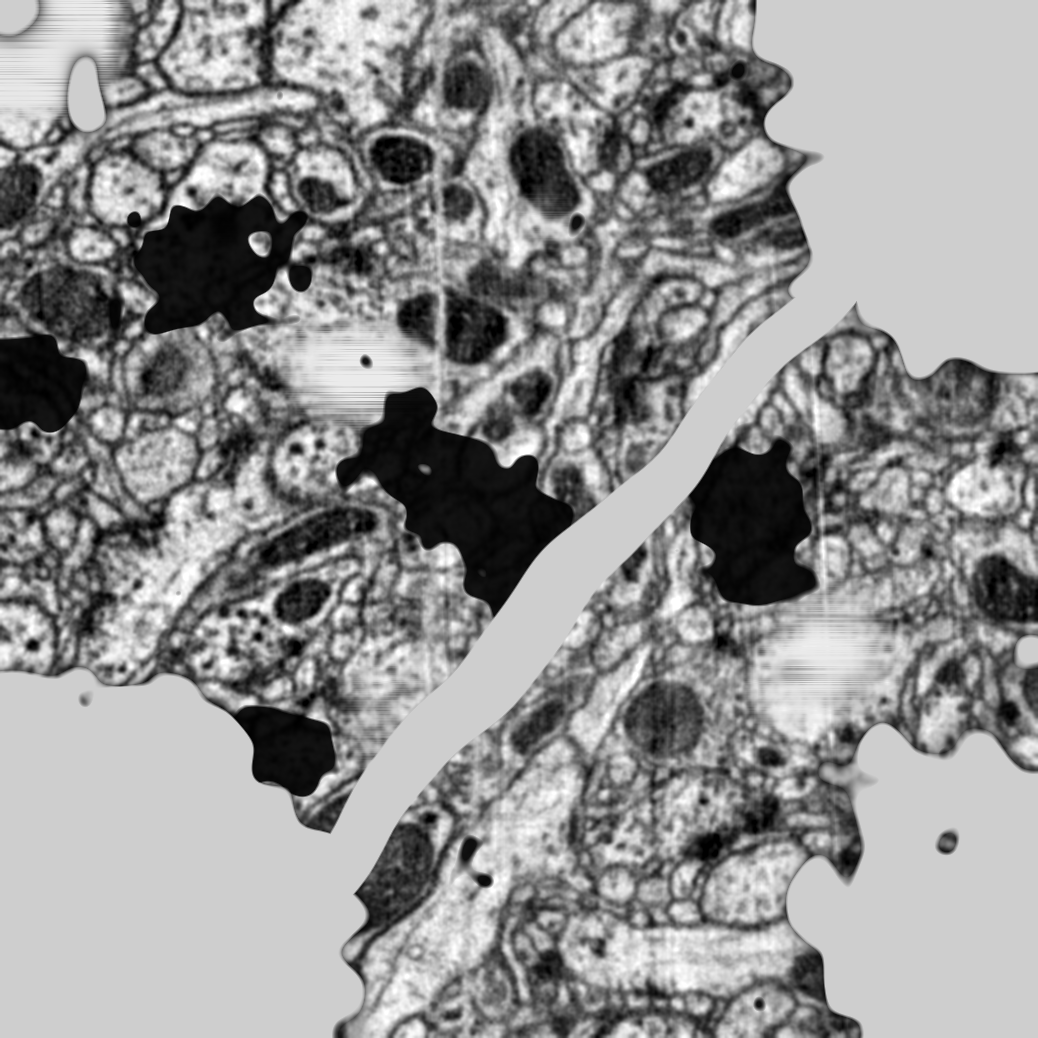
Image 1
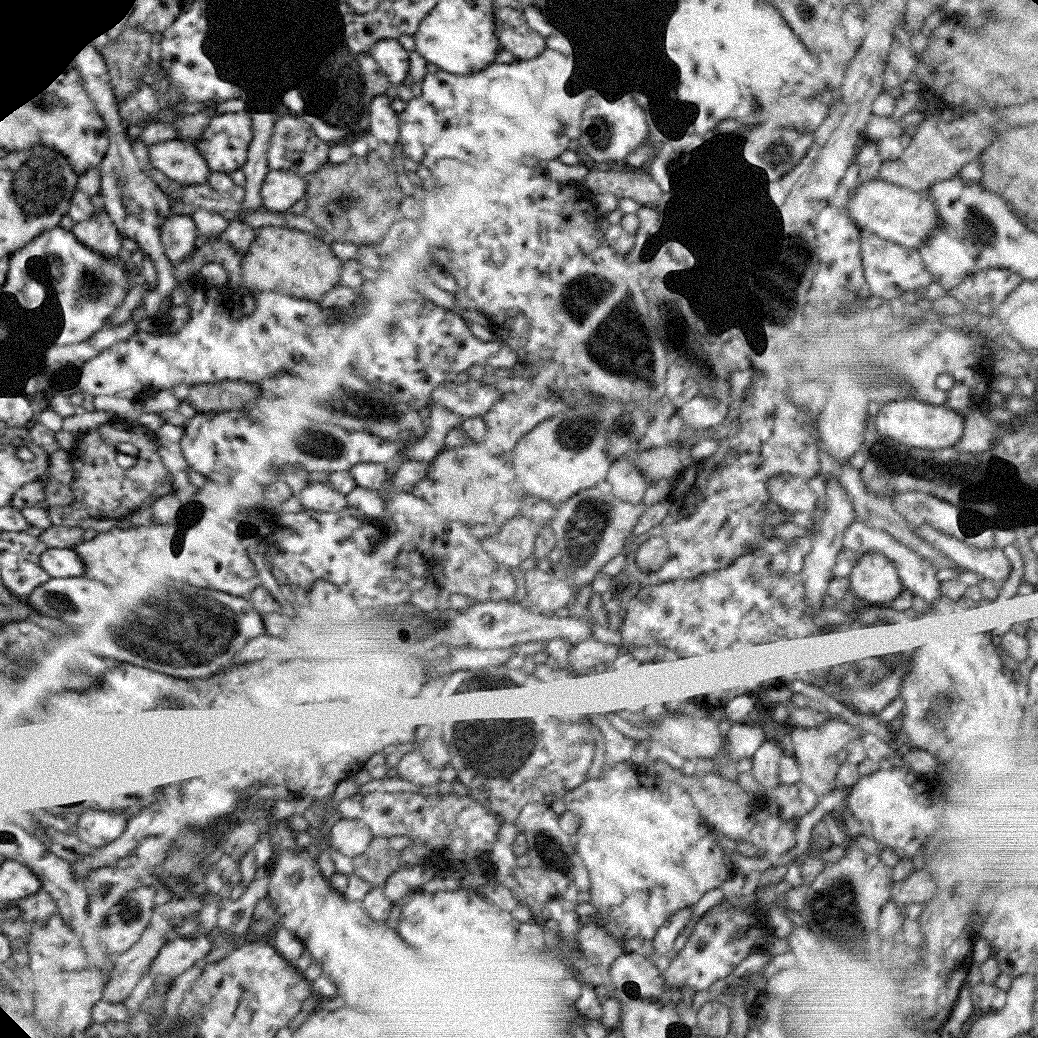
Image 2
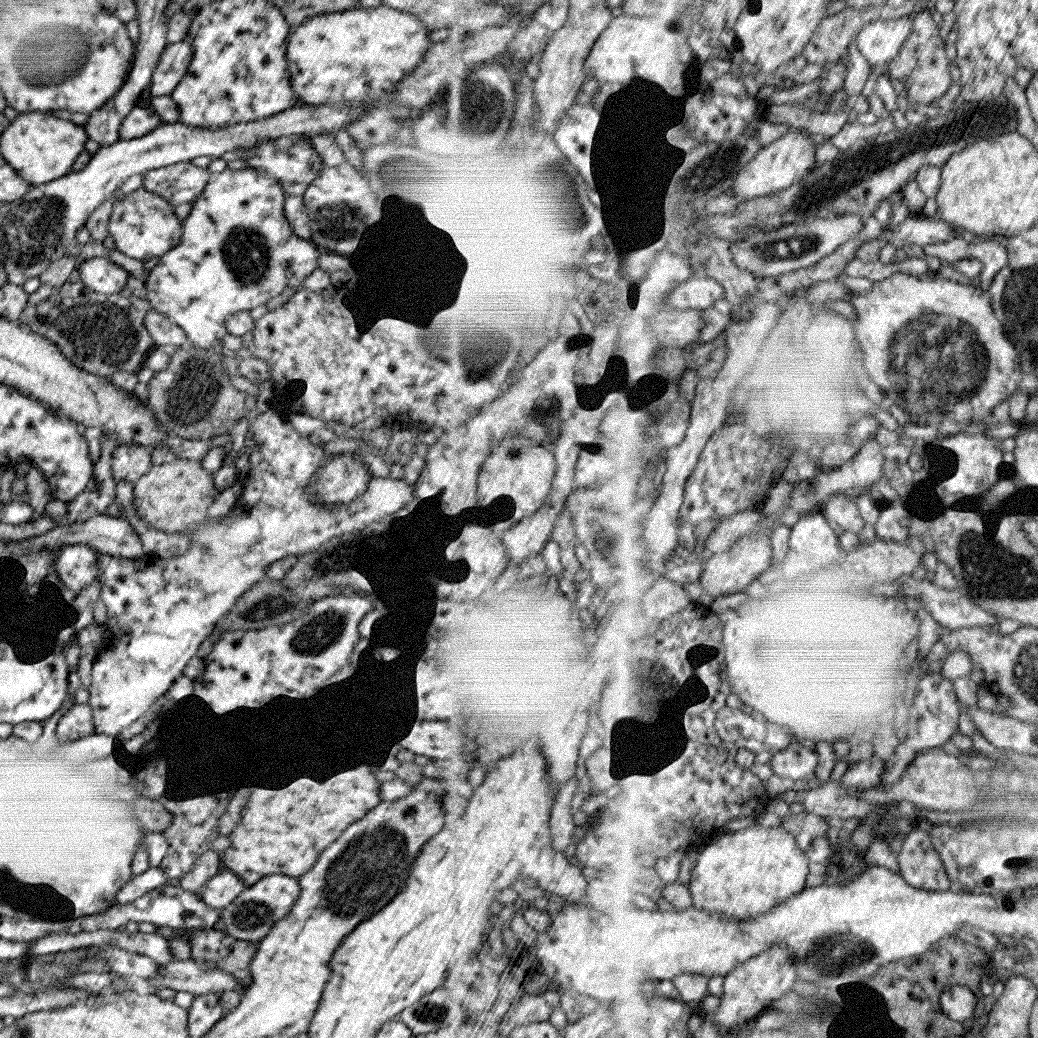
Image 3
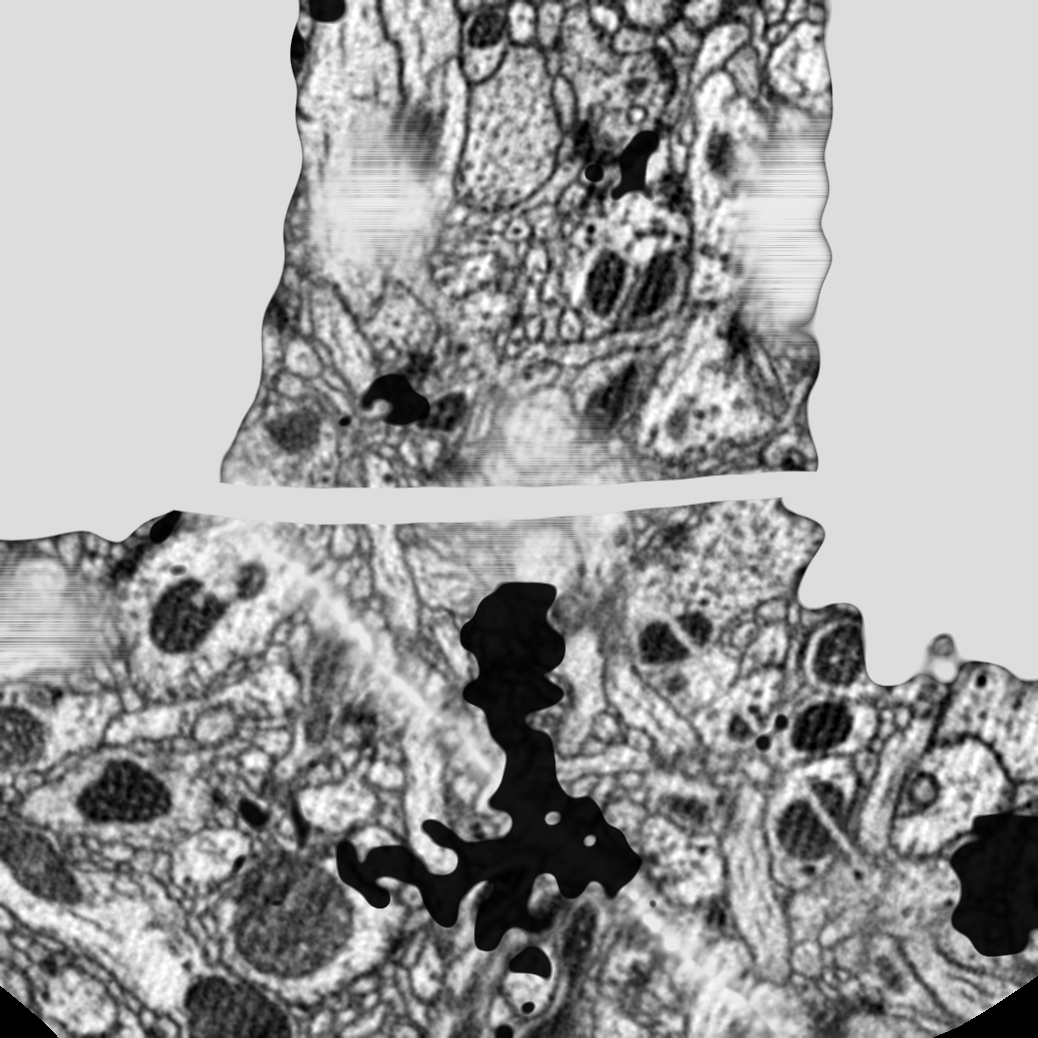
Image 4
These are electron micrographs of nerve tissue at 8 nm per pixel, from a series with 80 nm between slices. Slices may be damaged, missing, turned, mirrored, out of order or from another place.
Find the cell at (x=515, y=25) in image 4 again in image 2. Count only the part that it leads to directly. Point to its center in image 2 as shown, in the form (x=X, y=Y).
(x=58, y=562)

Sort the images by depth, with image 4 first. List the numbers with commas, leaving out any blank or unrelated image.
4, 3, 1, 2

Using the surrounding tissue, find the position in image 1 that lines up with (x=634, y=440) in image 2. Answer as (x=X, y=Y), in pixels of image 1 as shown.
(x=550, y=393)

